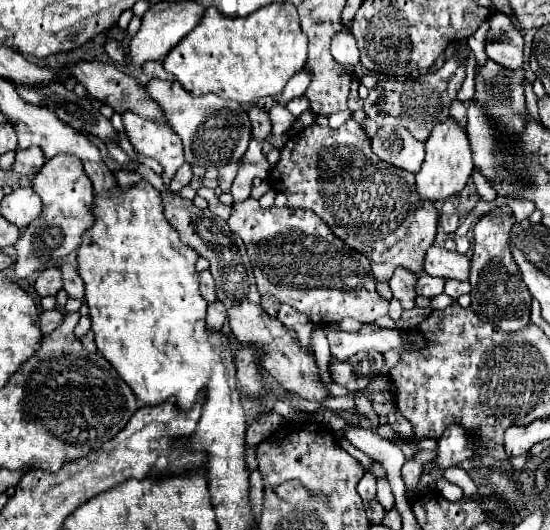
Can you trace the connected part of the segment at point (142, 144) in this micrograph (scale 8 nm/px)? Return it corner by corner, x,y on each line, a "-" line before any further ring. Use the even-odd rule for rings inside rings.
133,112
123,114
123,126
133,148
149,158
155,158
163,166
163,182
171,184
177,168
185,162
181,138
177,138
169,126
145,120

